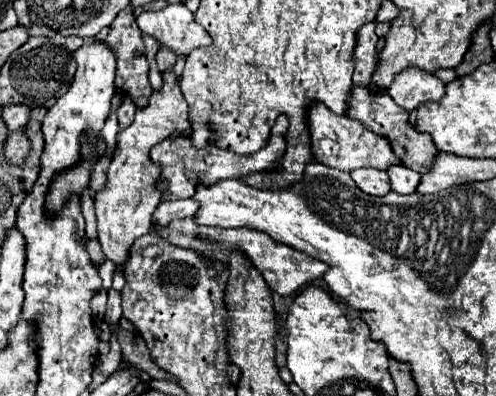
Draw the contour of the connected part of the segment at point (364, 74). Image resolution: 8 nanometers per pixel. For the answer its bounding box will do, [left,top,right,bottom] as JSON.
[353,23,377,83]

